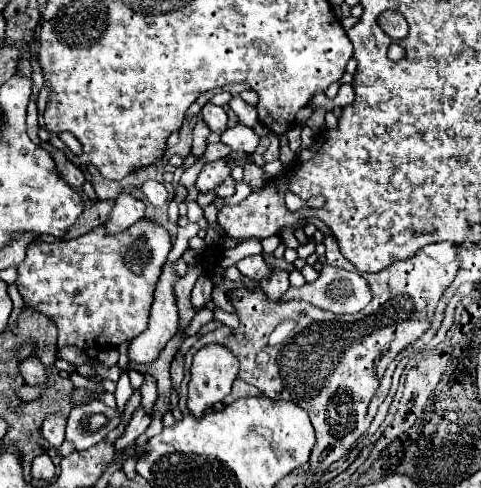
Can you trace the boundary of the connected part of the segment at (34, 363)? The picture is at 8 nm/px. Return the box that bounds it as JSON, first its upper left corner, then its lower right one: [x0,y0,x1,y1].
[19,357,49,385]

